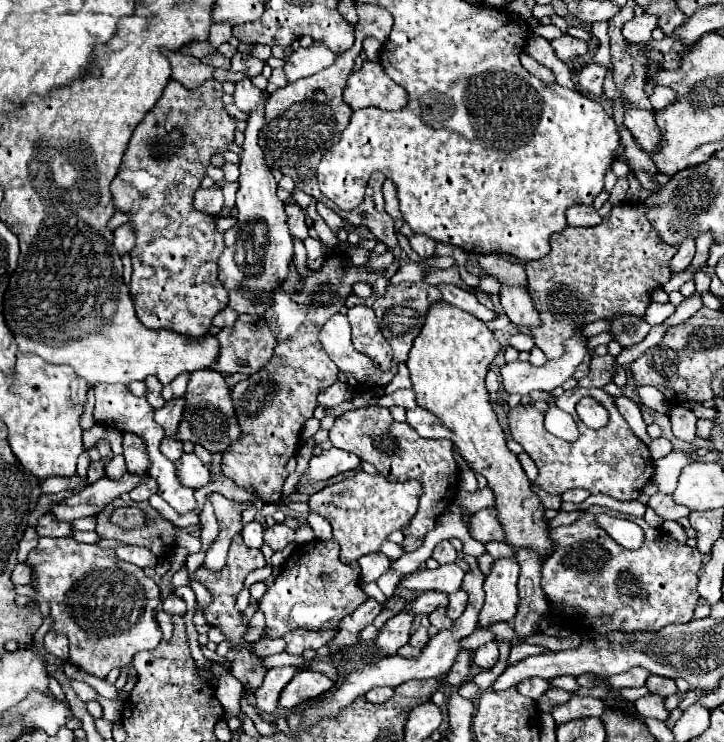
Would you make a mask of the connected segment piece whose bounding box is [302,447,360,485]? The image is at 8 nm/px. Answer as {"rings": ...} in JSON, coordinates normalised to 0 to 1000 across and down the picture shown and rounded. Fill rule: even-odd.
{"rings":[[[459,602],[453,608],[445,608],[445,613],[436,613],[428,619],[428,629],[417,637],[417,648],[420,654],[431,654],[436,648],[456,646],[472,635],[492,632],[494,627],[497,627],[497,619],[492,613],[483,613],[481,608]]]}

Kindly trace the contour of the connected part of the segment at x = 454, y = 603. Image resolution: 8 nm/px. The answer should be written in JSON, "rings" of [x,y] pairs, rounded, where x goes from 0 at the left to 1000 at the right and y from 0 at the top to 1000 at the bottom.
{"rings":[[[641,794],[630,796],[627,802],[619,802],[619,829],[624,834],[633,834],[641,826],[644,813],[646,813],[646,799]]]}

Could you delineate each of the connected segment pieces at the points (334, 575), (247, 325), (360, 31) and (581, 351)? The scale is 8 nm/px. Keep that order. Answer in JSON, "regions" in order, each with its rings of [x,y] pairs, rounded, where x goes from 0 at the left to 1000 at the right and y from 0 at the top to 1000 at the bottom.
{"regions":[[[[428,729],[412,735],[395,753],[381,783],[367,794],[359,807],[359,823],[367,829],[367,853],[373,861],[392,858],[406,848],[456,848],[470,840],[472,832],[483,829],[497,818],[508,802],[497,794],[497,764],[494,759],[472,759],[467,753],[467,732]]],[[[331,425],[320,441],[304,443],[304,449],[298,454],[304,460],[304,476],[301,476],[301,484],[293,497],[301,503],[309,503],[309,505],[354,503],[359,495],[365,495],[370,489],[370,484],[376,481],[378,468],[381,468],[381,457],[373,449],[367,433],[354,425]]],[[[492,4],[492,18],[494,18],[494,31],[492,31],[489,63],[475,71],[467,71],[461,88],[428,104],[398,112],[390,120],[381,120],[367,136],[367,166],[359,177],[359,198],[365,204],[370,225],[384,228],[387,233],[403,239],[409,255],[417,255],[420,260],[448,271],[459,283],[467,278],[443,260],[436,245],[436,225],[442,220],[445,204],[467,193],[472,177],[478,174],[478,163],[486,158],[483,142],[478,142],[478,136],[472,133],[472,120],[478,117],[478,106],[486,98],[489,82],[500,69],[500,55],[506,50],[519,50],[522,55],[530,58],[541,39],[541,20],[530,9]]],[[[785,457],[782,476],[754,489],[751,495],[738,495],[732,489],[710,487],[691,497],[693,519],[704,532],[732,532],[735,527],[765,527],[779,513],[785,513],[796,495],[809,481],[809,457]]]]}

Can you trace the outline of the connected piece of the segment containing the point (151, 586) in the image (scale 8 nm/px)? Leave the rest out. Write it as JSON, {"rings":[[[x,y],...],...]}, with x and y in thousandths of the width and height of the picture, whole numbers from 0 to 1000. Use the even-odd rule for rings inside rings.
{"rings":[[[55,724],[52,737],[39,745],[36,759],[50,778],[50,805],[61,807],[69,815],[69,832],[75,837],[69,850],[91,856],[97,864],[99,896],[135,915],[144,915],[155,902],[174,899],[191,877],[213,875],[224,864],[224,848],[215,840],[215,823],[221,818],[221,794],[215,783],[202,778],[193,764],[166,756],[155,740],[105,732],[97,724]]]}

